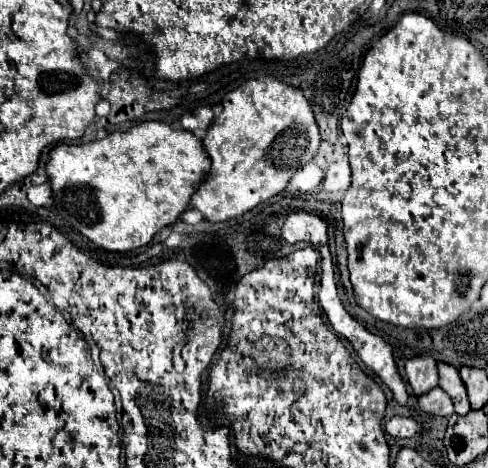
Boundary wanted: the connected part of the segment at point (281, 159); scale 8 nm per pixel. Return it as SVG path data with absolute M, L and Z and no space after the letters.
M260 78L260 80L248 80L246 84L238 86L236 90L224 96L222 112L212 120L202 144L212 160L212 166L204 182L192 194L190 208L198 210L208 222L224 222L242 216L244 212L256 208L260 202L280 194L286 188L292 174L306 162L310 162L312 156L316 154L320 146L320 132L312 108L300 90L276 78Z

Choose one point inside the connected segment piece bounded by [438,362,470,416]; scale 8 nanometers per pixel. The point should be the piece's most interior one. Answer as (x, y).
(450, 382)

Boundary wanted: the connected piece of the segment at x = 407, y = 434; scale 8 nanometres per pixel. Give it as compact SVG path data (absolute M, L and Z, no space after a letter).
M392 416L384 426L390 436L398 436L398 438L412 438L420 432L420 424L416 424L412 418L406 416Z

